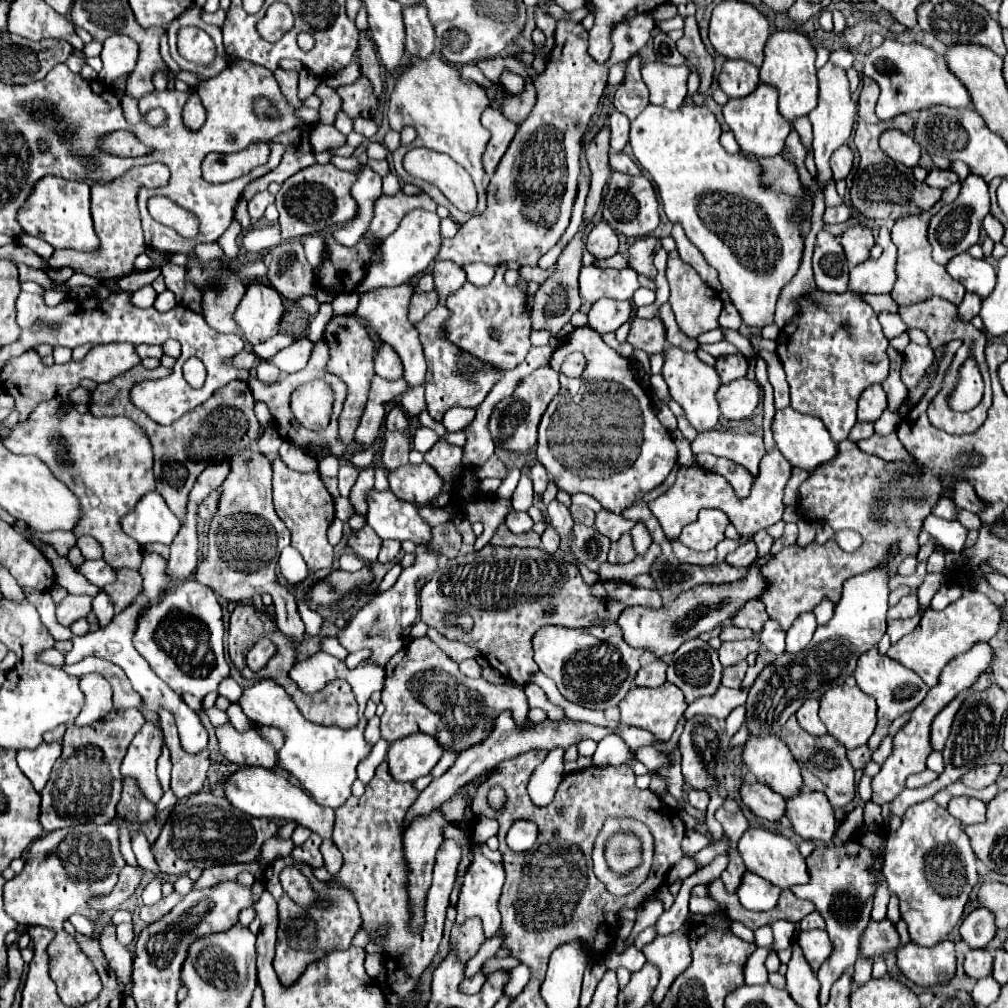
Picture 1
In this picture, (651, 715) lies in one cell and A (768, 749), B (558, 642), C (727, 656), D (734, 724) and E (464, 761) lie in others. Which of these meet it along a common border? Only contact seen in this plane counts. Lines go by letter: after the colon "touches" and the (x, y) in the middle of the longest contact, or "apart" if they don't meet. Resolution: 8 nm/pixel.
A: apart
B: touches (625, 695)
C: apart
D: apart
E: touches (639, 728)

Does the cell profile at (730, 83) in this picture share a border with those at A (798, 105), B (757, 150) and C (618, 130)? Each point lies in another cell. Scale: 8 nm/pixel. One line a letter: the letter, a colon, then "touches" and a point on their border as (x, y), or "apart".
A: touches (759, 74)
B: touches (748, 94)
C: apart

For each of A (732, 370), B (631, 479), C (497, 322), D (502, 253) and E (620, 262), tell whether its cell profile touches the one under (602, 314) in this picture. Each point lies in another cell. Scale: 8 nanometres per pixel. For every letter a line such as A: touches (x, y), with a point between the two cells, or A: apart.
A: apart
B: touches (595, 330)
C: apart
D: apart
E: apart

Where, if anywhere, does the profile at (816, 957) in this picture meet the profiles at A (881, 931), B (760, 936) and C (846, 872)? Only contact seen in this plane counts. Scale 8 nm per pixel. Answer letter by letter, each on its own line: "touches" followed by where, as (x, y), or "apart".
A: apart
B: apart
C: touches (832, 949)

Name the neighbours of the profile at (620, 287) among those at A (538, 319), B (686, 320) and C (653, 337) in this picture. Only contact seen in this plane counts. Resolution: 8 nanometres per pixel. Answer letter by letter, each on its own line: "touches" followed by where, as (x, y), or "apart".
A: touches (578, 285)
B: apart
C: apart

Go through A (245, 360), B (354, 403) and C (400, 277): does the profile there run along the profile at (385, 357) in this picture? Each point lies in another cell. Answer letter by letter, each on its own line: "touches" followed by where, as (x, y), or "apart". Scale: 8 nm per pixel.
A: apart
B: touches (373, 362)
C: apart

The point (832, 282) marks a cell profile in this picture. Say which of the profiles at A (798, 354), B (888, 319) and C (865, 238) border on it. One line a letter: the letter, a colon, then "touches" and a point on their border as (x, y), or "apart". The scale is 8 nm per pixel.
A: touches (832, 292)
B: apart
C: touches (844, 251)

